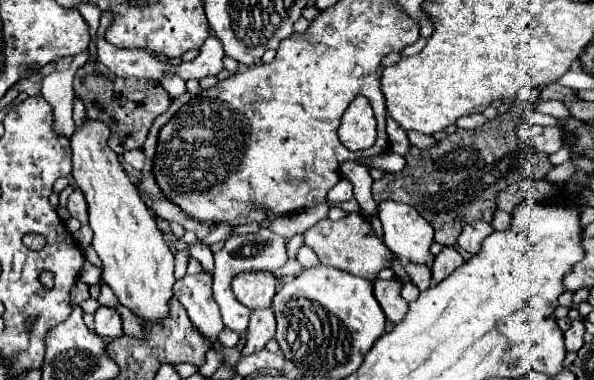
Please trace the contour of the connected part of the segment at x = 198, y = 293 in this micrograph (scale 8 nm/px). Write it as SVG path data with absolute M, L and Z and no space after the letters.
M207 274L183 276L173 286L175 298L189 312L189 320L193 326L209 340L211 348L219 348L219 334L225 330L219 314L219 306L213 300L211 278Z

